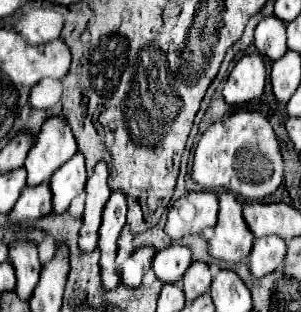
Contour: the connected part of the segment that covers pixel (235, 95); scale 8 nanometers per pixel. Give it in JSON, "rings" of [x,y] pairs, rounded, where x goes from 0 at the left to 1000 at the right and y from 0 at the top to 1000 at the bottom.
{"rings":[[[864,173],[804,179],[771,218],[738,288],[757,333],[811,333],[870,308],[884,276],[884,205]]]}

